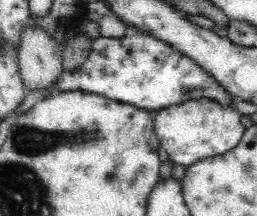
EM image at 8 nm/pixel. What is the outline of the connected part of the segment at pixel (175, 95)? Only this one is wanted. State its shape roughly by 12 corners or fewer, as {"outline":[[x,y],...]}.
{"outline":[[143,33],[92,41],[49,92],[80,90],[157,112],[235,99],[188,56]]}

